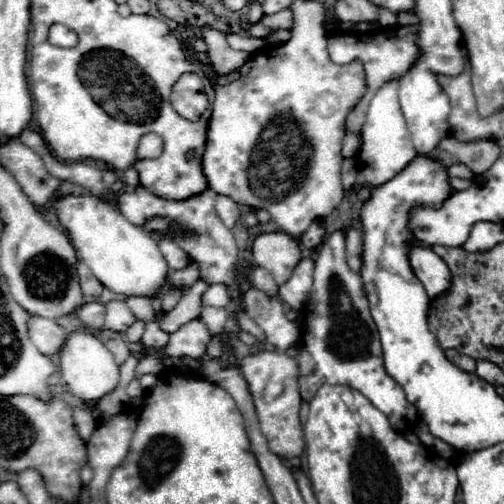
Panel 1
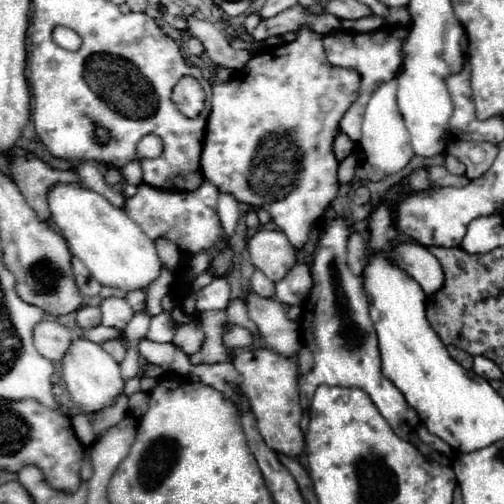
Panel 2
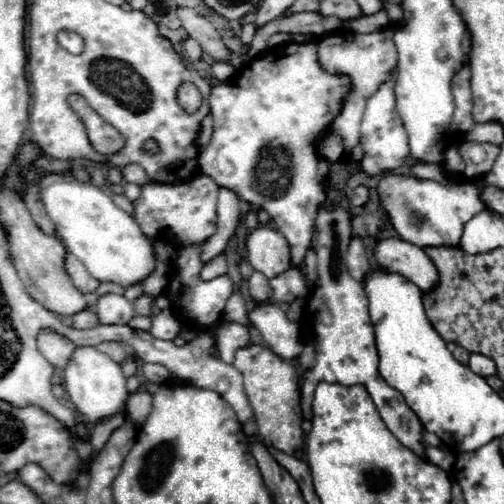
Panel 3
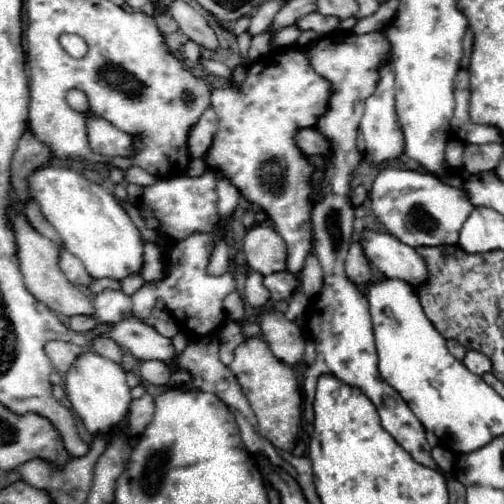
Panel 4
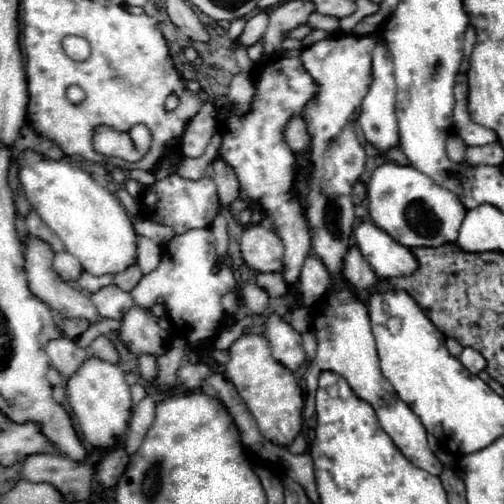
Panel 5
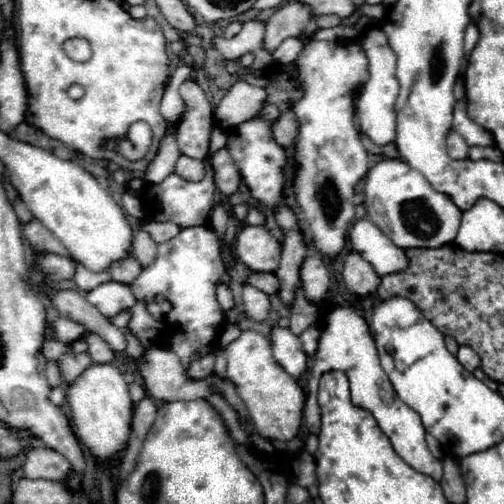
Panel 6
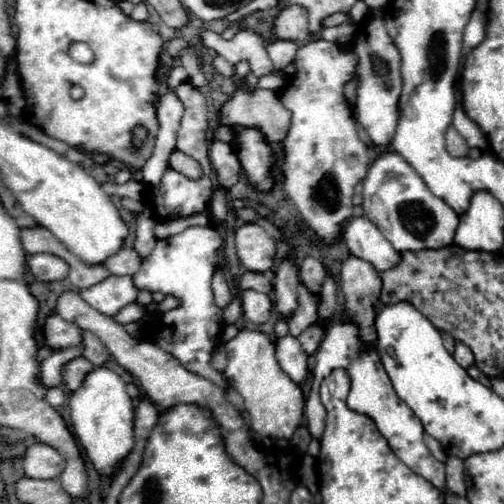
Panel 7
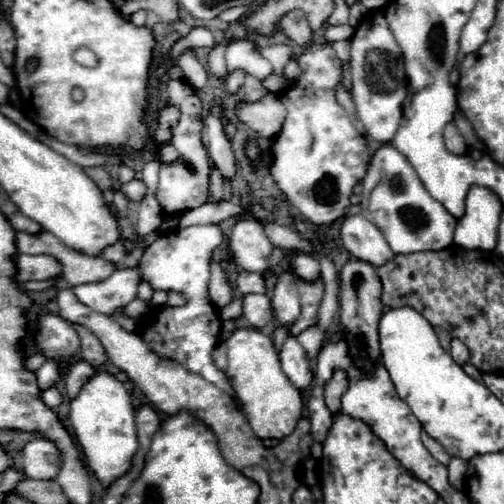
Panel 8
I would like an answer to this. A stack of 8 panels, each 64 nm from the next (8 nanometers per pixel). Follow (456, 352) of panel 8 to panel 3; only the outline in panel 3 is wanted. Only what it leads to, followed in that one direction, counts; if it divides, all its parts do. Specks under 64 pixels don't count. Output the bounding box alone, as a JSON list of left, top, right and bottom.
[468,354,496,376]

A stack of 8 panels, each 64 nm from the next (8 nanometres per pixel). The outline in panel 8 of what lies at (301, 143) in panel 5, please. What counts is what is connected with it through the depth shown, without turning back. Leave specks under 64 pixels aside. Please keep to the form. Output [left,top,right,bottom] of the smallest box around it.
[236,94,286,138]

